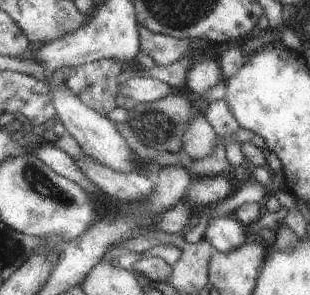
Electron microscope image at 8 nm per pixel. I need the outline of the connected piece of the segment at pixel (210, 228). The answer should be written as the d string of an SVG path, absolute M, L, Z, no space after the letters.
M232 216L209 221L204 237L211 244L213 251L220 254L228 254L247 245L248 240L252 238L247 229Z

